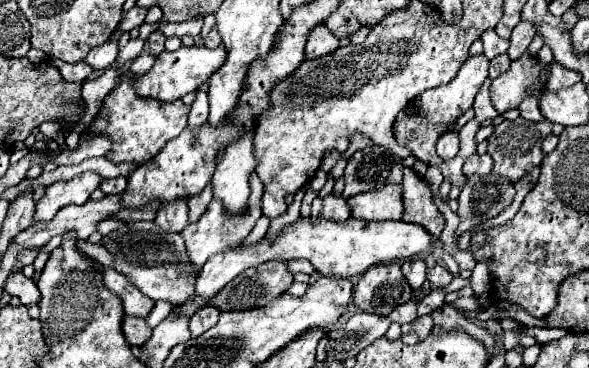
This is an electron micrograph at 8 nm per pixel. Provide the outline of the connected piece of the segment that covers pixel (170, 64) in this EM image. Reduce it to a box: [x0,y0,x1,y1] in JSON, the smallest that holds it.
[121,46,225,102]

